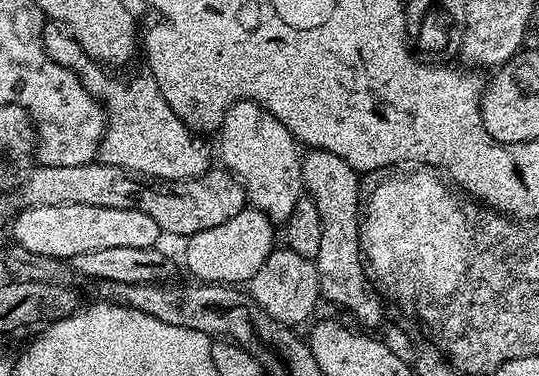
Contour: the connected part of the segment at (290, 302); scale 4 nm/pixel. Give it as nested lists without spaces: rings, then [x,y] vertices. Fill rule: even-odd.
[[[284,246],[274,247],[267,262],[263,262],[263,266],[259,266],[257,273],[247,281],[247,291],[250,298],[275,322],[290,326],[303,323],[312,314],[317,300],[322,299],[316,263]]]

